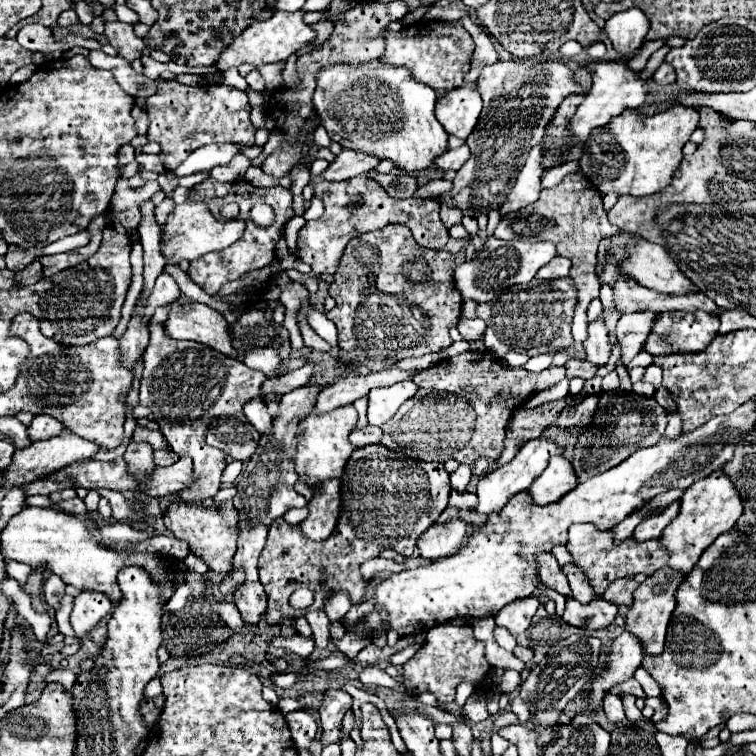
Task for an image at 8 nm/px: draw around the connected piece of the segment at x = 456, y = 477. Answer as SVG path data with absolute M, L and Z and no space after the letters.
M460 465L456 473L450 475L450 481L452 481L452 489L458 491L458 493L464 493L466 487L468 487L468 481L472 477L472 467L470 465Z

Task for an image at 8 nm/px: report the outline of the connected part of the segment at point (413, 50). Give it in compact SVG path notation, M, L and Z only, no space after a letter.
M418 21L400 31L386 33L386 53L382 61L390 65L404 65L412 75L436 91L450 91L460 87L464 67L474 53L474 41L460 21Z

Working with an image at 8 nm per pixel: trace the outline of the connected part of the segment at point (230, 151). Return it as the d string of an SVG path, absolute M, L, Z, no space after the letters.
M212 143L200 147L194 153L190 153L190 157L174 171L174 175L184 177L198 171L210 171L218 165L228 165L230 159L238 153L238 149L240 145L232 145L232 143Z

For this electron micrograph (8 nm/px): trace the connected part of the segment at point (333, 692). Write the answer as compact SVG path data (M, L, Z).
M328 689L324 693L322 705L318 709L320 713L320 727L322 727L322 737L320 743L330 745L330 743L340 743L342 739L342 719L346 711L352 709L352 697L342 691L342 689Z

